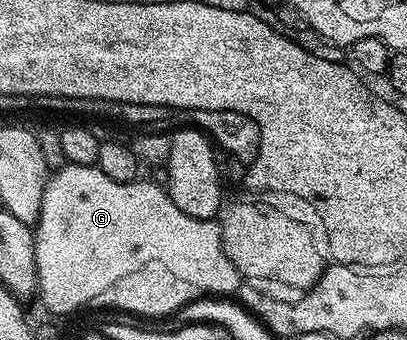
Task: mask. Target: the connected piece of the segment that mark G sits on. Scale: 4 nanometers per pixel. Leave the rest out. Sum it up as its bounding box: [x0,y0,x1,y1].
[34,165,242,319]

